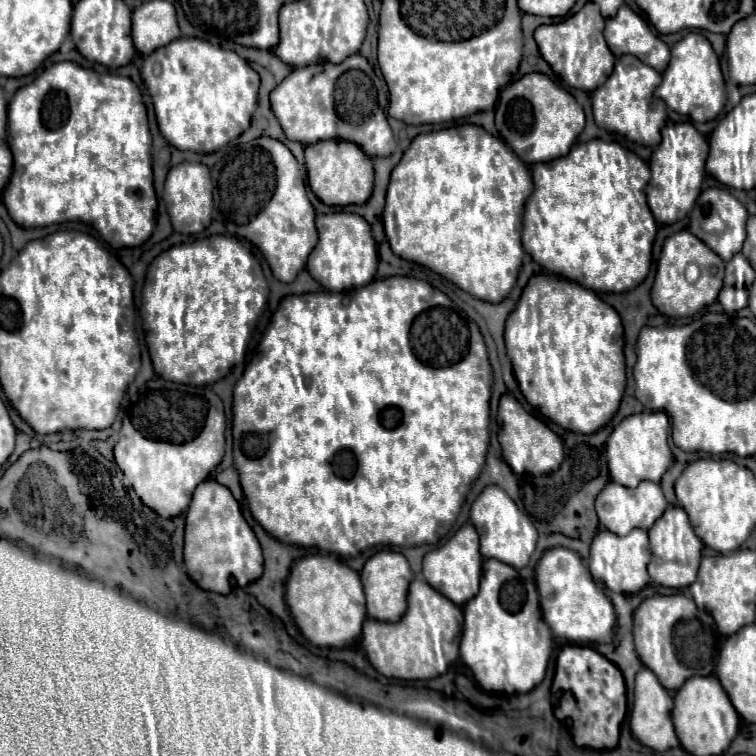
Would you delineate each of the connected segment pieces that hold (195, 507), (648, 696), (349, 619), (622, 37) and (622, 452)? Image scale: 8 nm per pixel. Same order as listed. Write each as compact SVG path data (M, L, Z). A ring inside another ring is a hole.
M205 480L195 488L185 514L185 570L203 590L217 594L243 588L263 572L261 546L243 518L239 502L217 480Z
M643 668L635 678L635 702L633 702L633 712L629 718L631 732L637 736L637 740L641 744L645 744L653 750L659 750L659 752L679 746L673 720L671 720L671 710L673 710L673 696L659 684L657 676L653 676L653 672L649 672L649 668Z
M311 554L291 566L287 580L287 606L303 636L315 646L347 646L361 636L365 596L359 574L331 554Z
M621 6L613 18L607 18L603 36L615 56L633 54L657 72L663 72L669 64L667 44L653 34L645 18L629 6Z
M639 412L623 418L605 444L611 478L615 478L619 484L625 484L627 488L635 488L641 480L659 482L673 462L673 454L667 446L667 430L669 416L665 412Z

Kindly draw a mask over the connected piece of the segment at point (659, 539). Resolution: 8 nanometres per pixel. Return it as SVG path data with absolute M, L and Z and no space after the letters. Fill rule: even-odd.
M669 506L663 512L663 516L649 530L649 542L651 542L649 576L655 584L669 586L669 588L685 588L697 578L703 542L695 536L687 512L681 506Z

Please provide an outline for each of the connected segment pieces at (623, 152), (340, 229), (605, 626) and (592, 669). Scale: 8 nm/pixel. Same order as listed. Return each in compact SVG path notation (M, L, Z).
M579 142L567 156L533 164L531 174L535 188L525 204L521 241L525 252L531 254L537 264L547 272L579 282L593 292L627 292L645 280L657 222L647 206L643 190L651 172L635 152L617 142Z
M335 212L317 216L315 224L319 230L319 242L309 254L309 274L331 292L345 292L369 284L377 274L377 246L367 220L357 214Z
M549 548L535 568L535 580L545 622L557 638L573 644L609 642L615 626L615 610L603 588L593 580L581 556L569 548Z
M565 646L557 656L551 692L555 718L569 730L577 746L591 746L595 750L611 750L617 746L627 700L623 674L611 660L589 646Z

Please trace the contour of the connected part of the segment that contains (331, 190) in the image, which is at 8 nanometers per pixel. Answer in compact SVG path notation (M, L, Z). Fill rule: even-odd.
M321 140L305 146L305 166L313 194L327 206L363 204L373 192L373 162L355 144L347 140Z

